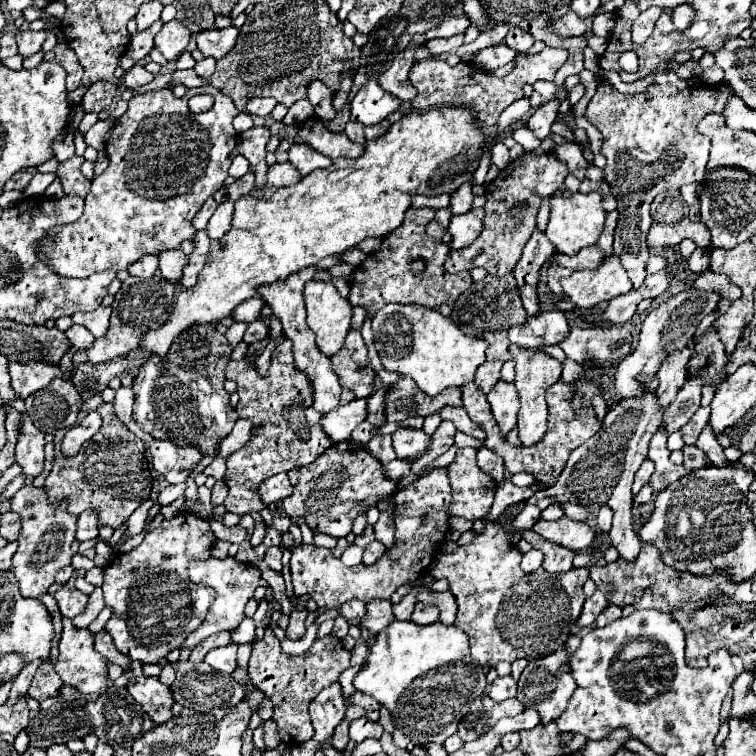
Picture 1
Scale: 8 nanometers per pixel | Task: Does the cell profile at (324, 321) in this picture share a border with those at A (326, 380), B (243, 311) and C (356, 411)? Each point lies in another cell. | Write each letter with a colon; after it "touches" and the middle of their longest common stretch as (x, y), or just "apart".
A: touches (307, 323)
B: apart
C: apart

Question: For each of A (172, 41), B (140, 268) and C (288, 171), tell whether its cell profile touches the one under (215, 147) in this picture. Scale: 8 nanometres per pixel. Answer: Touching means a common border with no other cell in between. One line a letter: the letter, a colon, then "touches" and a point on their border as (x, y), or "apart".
A: apart
B: touches (141, 257)
C: apart

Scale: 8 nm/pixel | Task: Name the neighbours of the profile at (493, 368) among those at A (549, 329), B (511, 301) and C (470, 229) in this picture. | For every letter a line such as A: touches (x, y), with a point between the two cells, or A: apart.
A: apart
B: touches (495, 359)
C: apart

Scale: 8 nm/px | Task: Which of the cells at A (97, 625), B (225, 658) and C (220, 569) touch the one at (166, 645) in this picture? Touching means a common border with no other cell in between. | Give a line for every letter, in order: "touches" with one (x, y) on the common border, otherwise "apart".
A: touches (109, 617)
B: apart
C: touches (199, 584)

